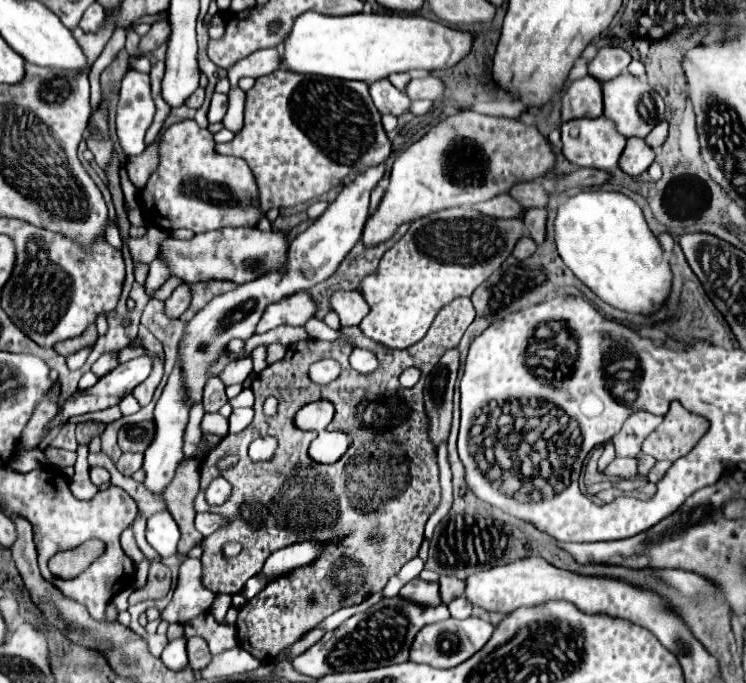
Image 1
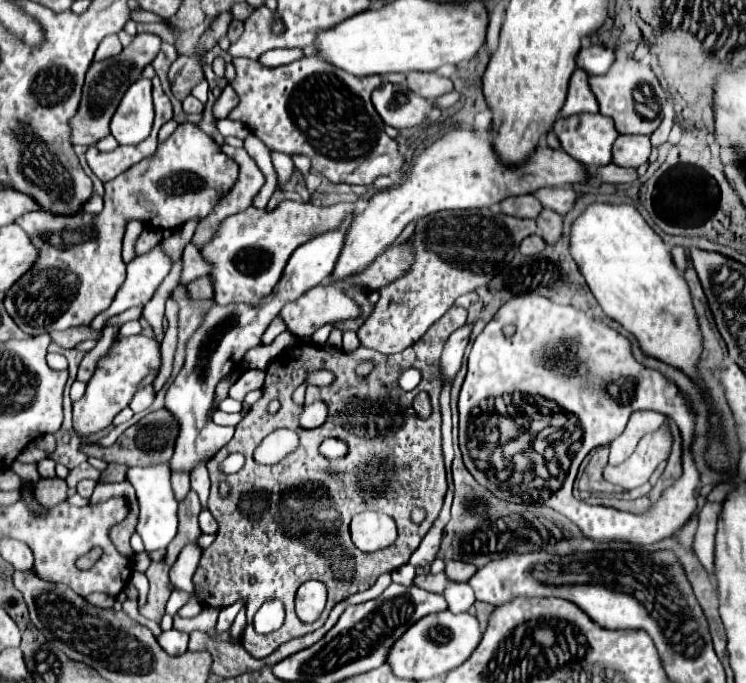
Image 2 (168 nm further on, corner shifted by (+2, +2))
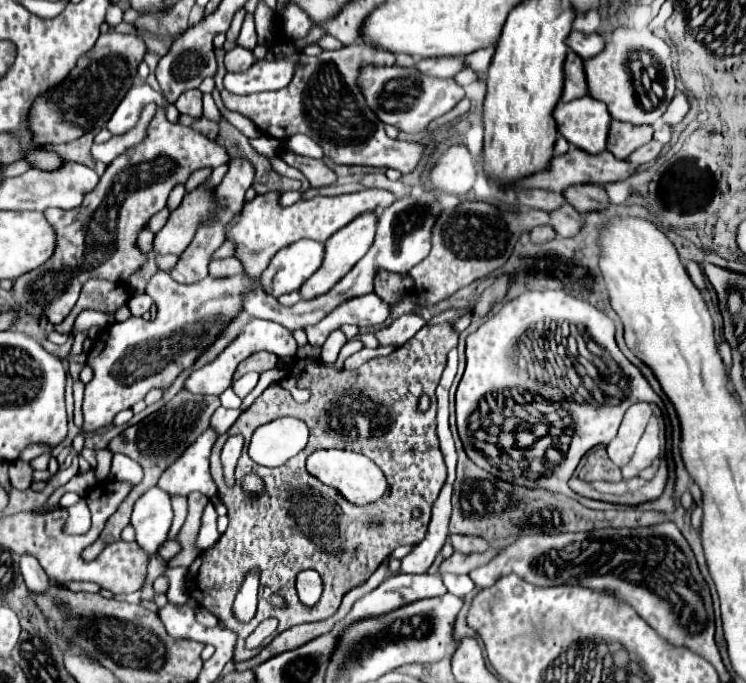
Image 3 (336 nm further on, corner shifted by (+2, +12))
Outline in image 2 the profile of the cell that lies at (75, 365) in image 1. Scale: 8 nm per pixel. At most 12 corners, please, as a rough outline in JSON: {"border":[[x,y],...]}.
{"border":[[161,244],[127,264],[127,280],[111,306],[93,318],[107,318],[145,306],[169,274],[171,258]]}

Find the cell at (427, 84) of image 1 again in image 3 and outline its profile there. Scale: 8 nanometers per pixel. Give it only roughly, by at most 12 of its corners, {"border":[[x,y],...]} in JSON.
{"border":[[425,58],[415,68],[425,76],[453,78],[461,58]]}

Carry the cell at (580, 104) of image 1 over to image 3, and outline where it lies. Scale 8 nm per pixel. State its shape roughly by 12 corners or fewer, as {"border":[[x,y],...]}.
{"border":[[575,52],[565,60],[561,100],[589,94],[583,60]]}

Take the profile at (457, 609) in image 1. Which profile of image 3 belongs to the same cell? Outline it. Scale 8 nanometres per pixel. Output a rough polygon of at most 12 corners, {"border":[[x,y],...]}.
{"border":[[445,574],[443,584],[453,596],[465,598],[475,588],[469,576]]}

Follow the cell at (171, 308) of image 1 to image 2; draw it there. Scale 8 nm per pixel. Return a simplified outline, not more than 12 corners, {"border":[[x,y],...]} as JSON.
{"border":[[211,276],[193,280],[187,288],[193,298],[213,298]]}

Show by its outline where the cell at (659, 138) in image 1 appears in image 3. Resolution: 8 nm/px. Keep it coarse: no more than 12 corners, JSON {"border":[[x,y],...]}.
{"border":[[677,92],[663,122],[675,126],[689,110],[687,96]]}

